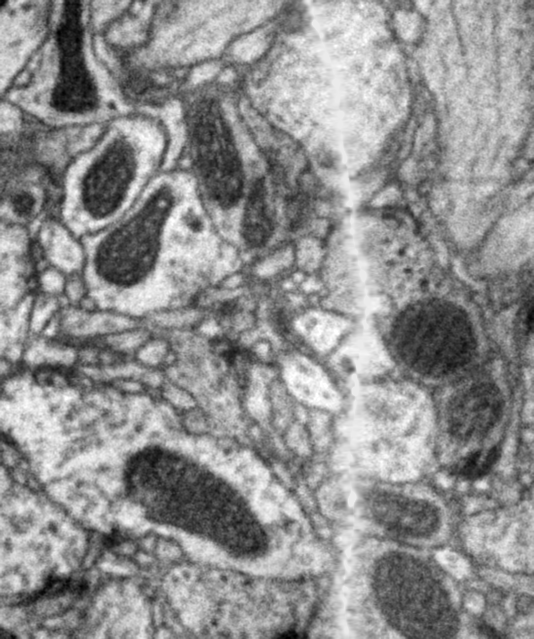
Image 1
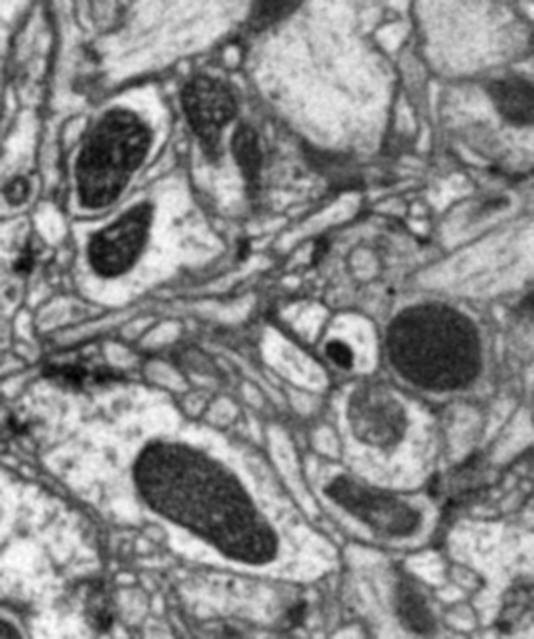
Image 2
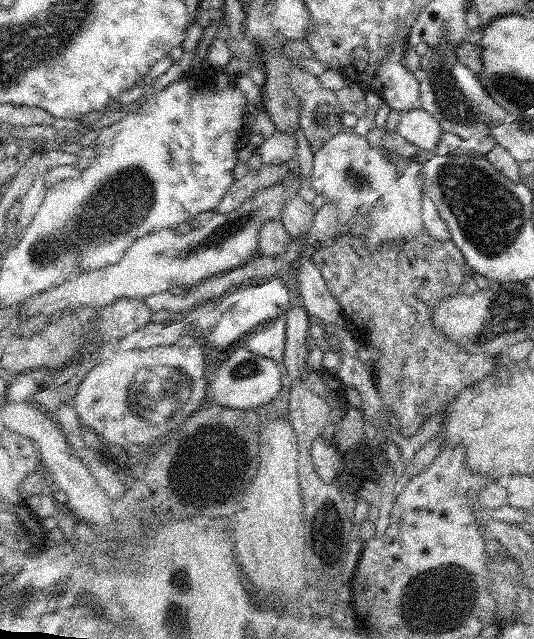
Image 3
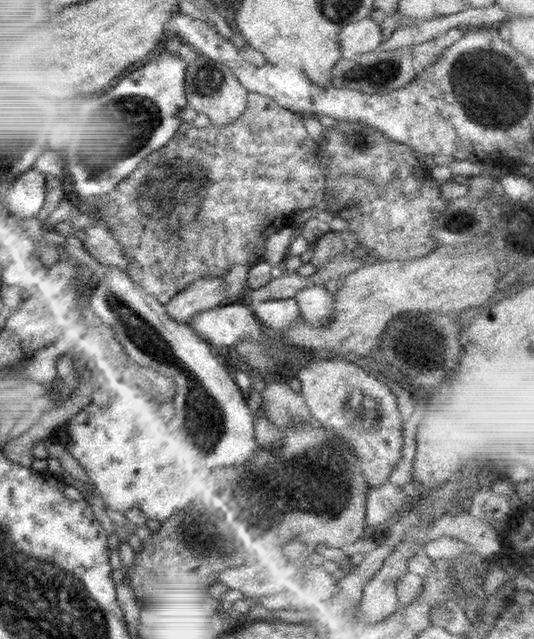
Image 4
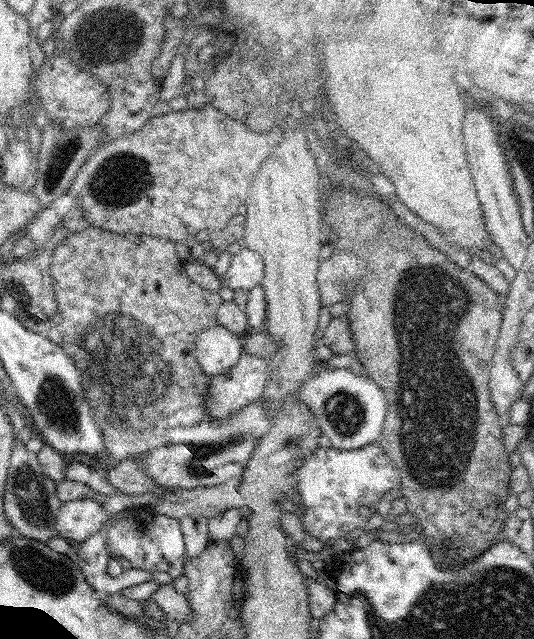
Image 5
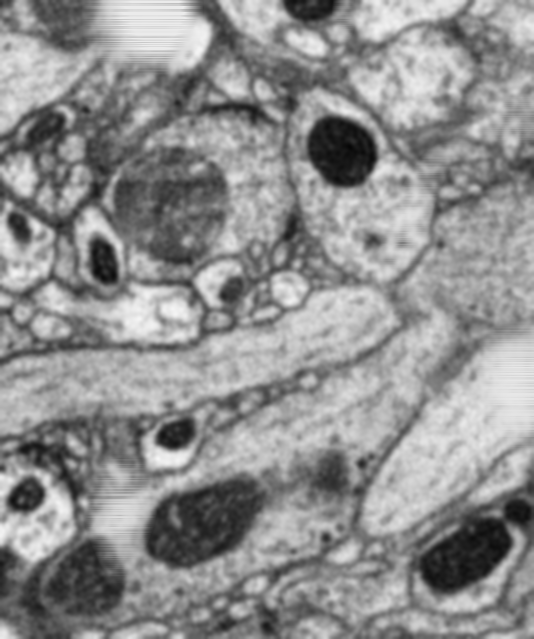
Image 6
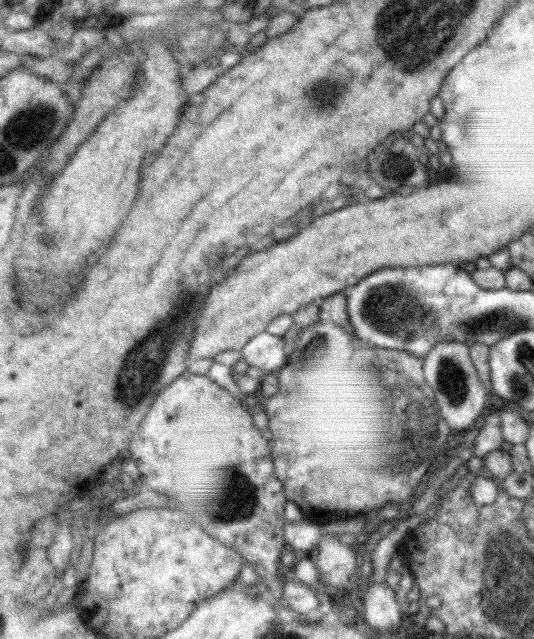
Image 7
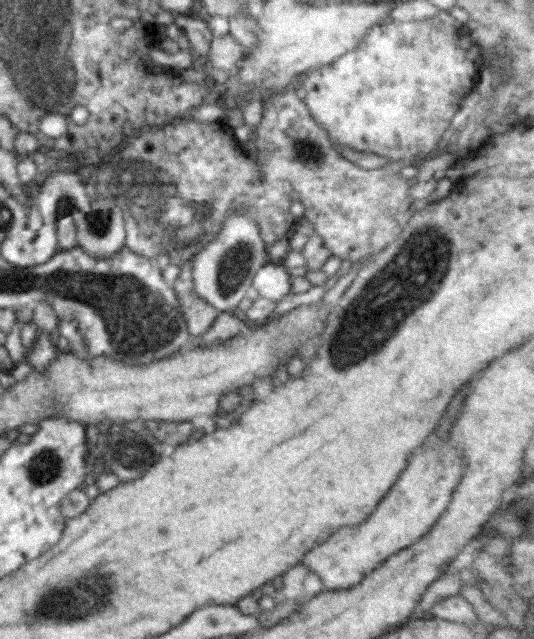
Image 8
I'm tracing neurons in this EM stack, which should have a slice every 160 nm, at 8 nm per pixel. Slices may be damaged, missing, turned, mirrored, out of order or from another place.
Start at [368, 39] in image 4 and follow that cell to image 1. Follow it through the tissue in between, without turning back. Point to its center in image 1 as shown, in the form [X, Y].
[410, 28]

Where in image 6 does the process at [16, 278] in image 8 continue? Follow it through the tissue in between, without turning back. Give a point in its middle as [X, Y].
[148, 315]

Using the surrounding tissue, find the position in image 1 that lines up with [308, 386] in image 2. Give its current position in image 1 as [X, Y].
[309, 393]

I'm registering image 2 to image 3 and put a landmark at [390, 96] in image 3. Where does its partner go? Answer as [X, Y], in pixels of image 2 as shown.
[14, 244]

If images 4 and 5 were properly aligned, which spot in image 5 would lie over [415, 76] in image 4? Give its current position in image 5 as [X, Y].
[77, 97]

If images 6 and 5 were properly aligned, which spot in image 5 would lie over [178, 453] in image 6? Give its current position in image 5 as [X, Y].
[361, 437]

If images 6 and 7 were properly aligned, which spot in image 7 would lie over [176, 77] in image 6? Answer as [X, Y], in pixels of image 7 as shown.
[390, 547]

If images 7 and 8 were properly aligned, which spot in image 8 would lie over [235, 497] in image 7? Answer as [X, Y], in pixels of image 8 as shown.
[308, 150]

